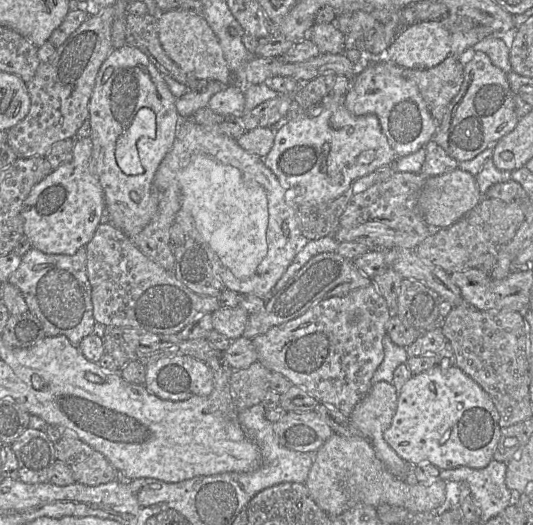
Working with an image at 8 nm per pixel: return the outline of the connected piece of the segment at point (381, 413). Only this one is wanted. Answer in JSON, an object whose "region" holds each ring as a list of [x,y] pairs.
{"region":[[[379,381],[372,385],[369,392],[355,406],[350,418],[353,424],[360,430],[362,436],[370,441],[379,460],[395,477],[406,480],[410,474],[411,465],[397,455],[397,453],[385,441],[383,433],[391,425],[397,409],[398,393],[392,383]]]}

